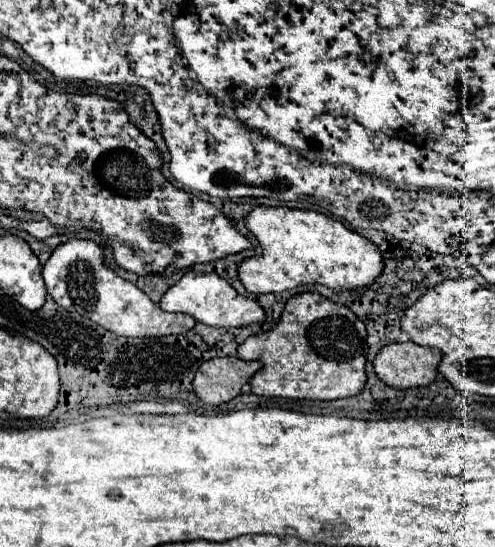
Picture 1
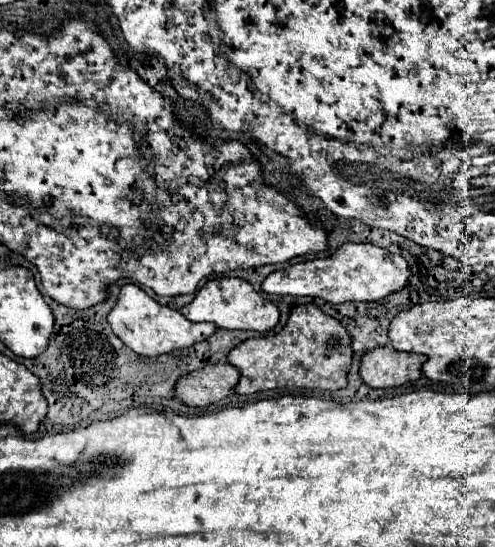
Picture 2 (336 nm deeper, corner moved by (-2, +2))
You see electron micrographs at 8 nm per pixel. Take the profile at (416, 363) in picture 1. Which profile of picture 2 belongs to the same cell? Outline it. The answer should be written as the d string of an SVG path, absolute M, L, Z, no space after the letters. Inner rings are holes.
M392 345L366 351L360 361L360 377L370 387L400 387L422 375L424 355L402 353Z

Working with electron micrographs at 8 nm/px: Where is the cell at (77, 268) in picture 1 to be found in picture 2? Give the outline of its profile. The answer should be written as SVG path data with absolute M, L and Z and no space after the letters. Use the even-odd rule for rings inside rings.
M124 285L122 287L120 297L118 297L114 309L108 315L108 323L110 323L112 331L134 353L138 353L142 357L158 357L158 355L170 353L174 349L192 347L194 343L200 343L200 341L208 339L216 331L214 323L192 323L180 311L156 303L138 285Z

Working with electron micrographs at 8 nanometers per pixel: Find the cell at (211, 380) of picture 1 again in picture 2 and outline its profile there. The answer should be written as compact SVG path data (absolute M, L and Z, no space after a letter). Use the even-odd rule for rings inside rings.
M230 363L206 365L176 383L176 397L190 407L206 407L224 399L238 383L240 373Z

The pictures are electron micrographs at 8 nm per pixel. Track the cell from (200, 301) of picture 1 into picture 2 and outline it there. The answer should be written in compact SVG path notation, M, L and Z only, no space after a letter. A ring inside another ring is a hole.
M236 277L208 281L196 293L196 299L190 305L186 305L180 313L188 321L212 321L220 329L252 329L252 331L260 331L260 333L276 327L276 323L280 319L280 311L270 299L266 299L258 291L254 291L254 287L248 281L236 279Z

